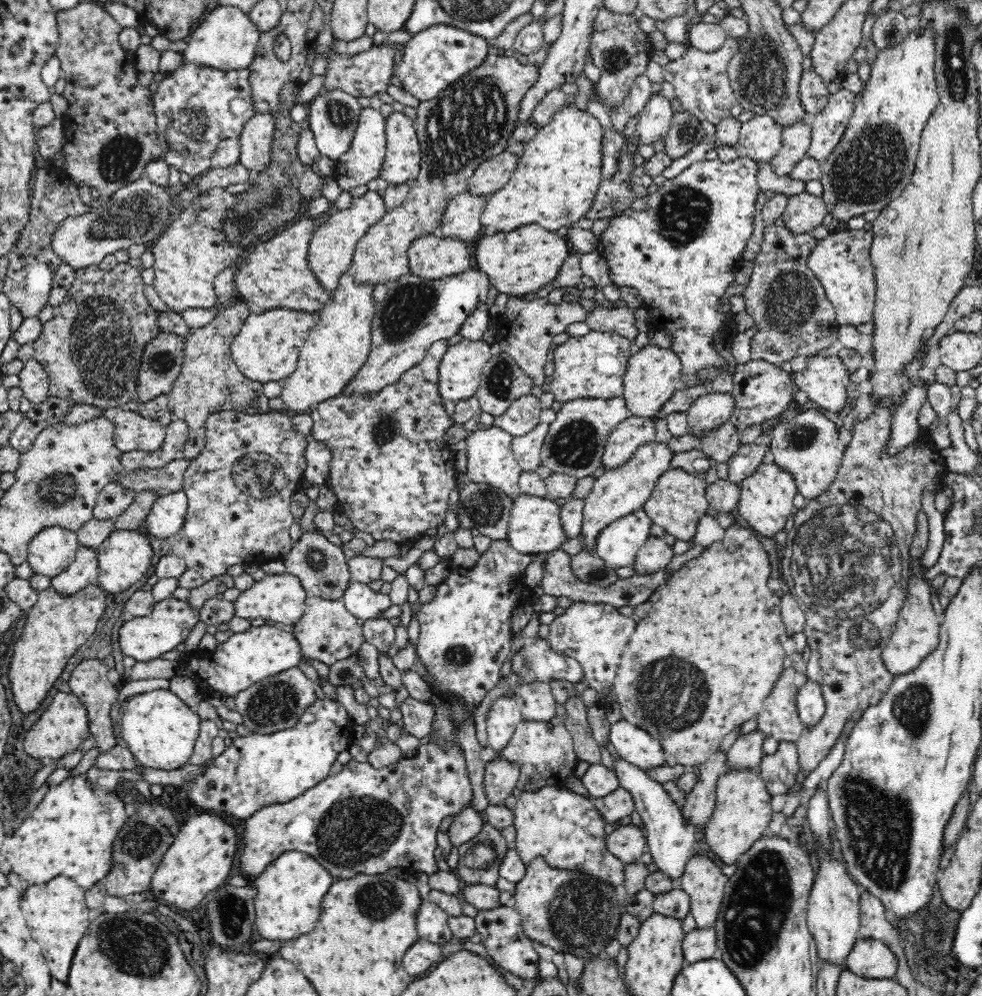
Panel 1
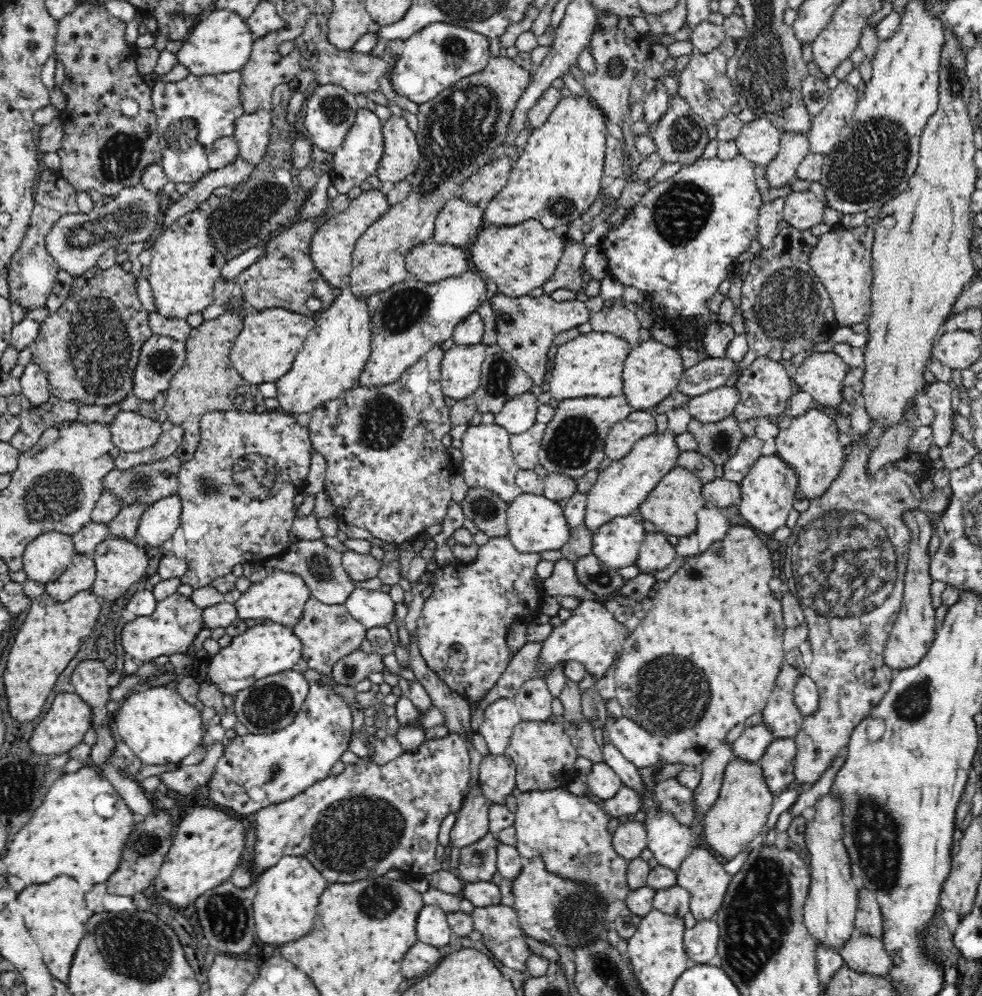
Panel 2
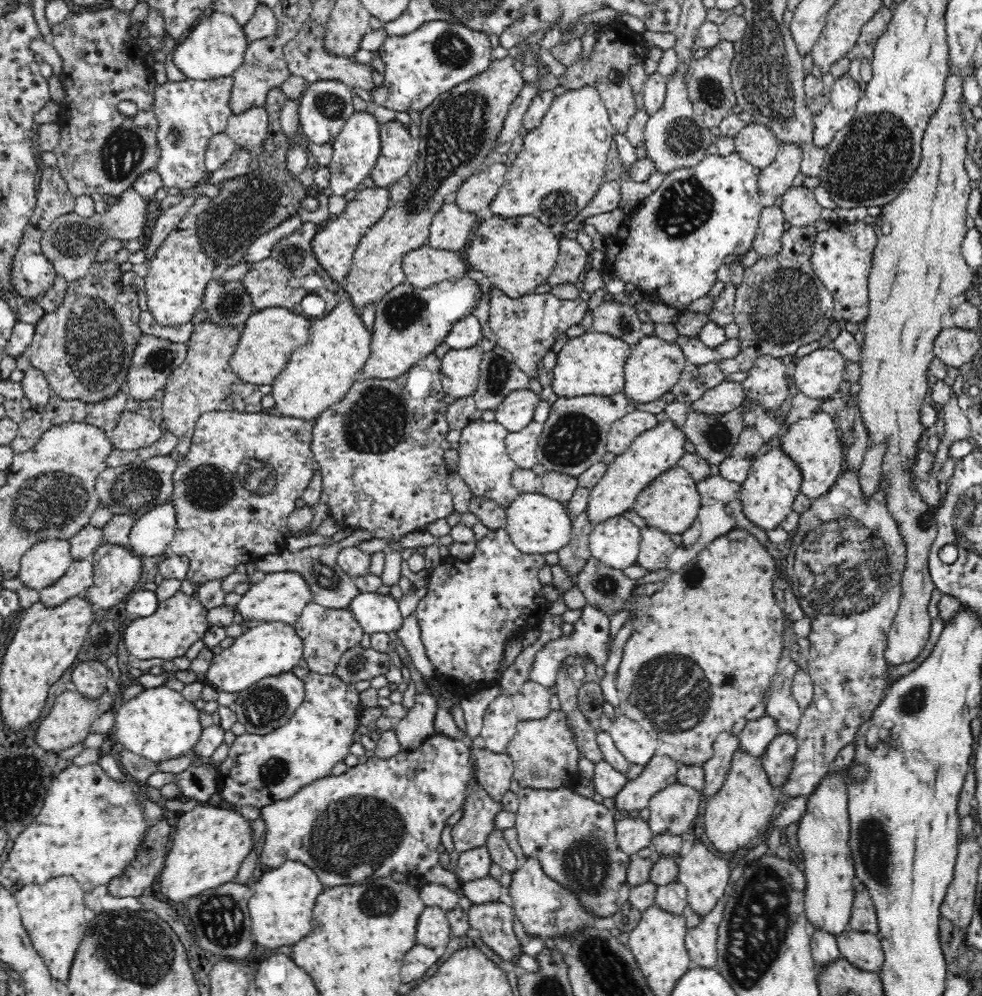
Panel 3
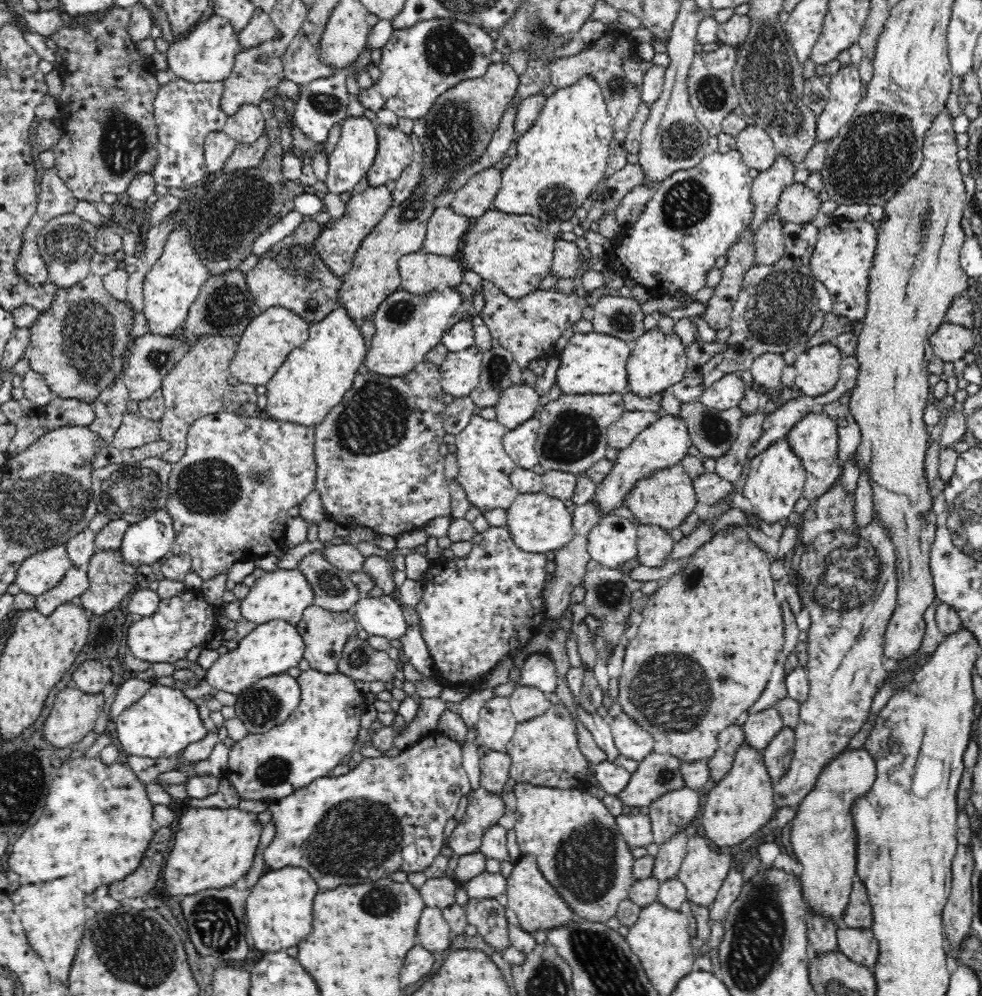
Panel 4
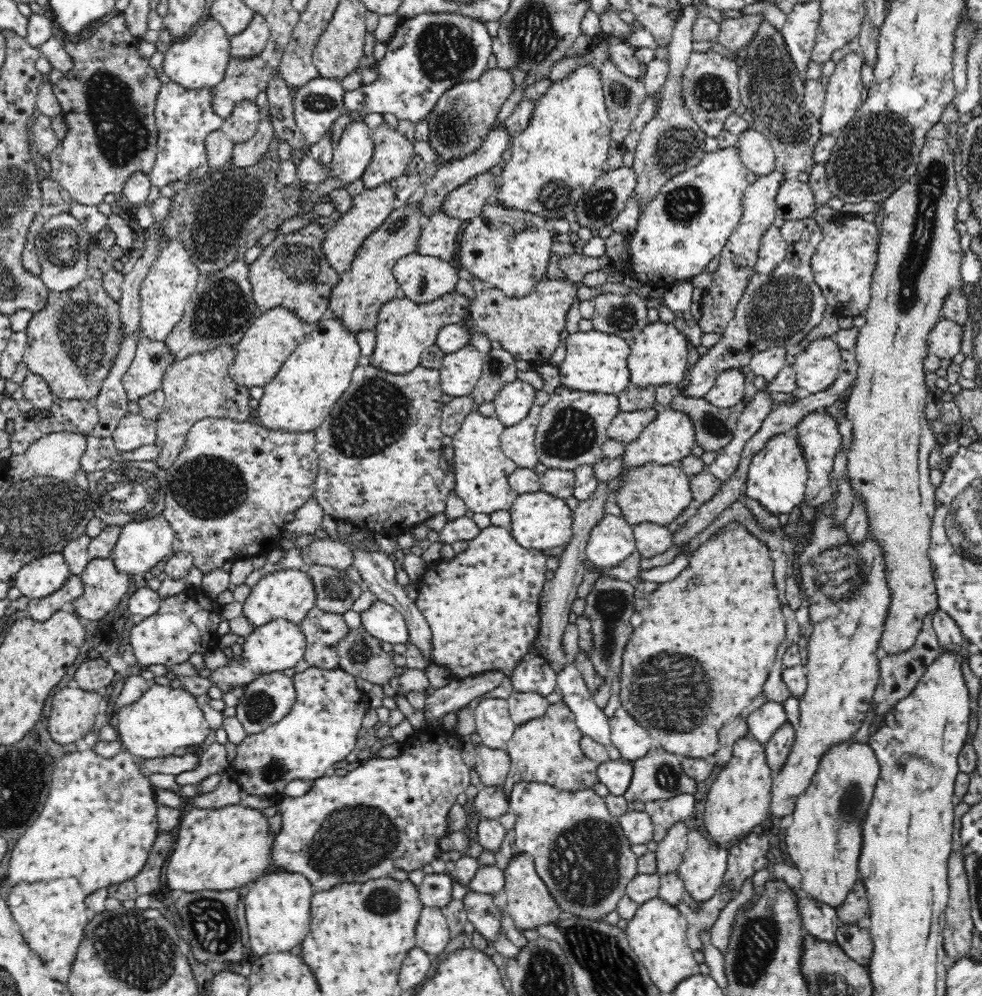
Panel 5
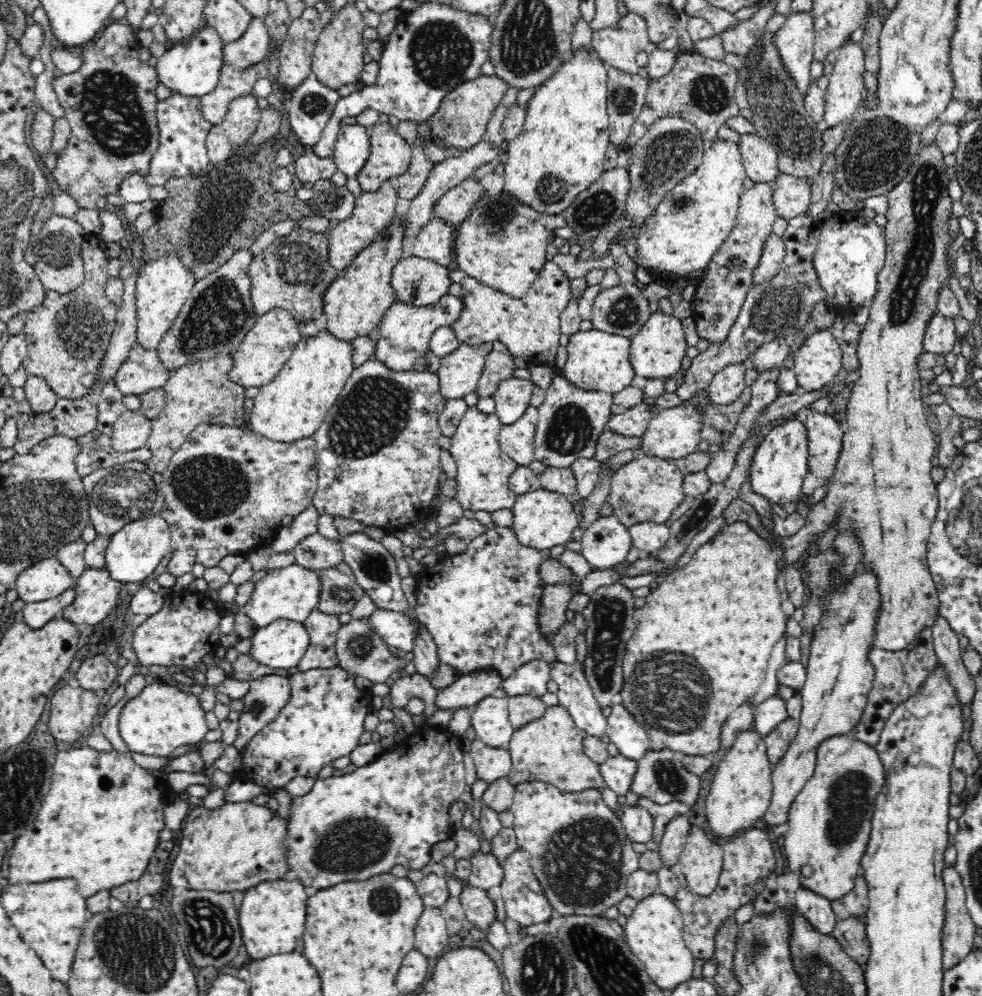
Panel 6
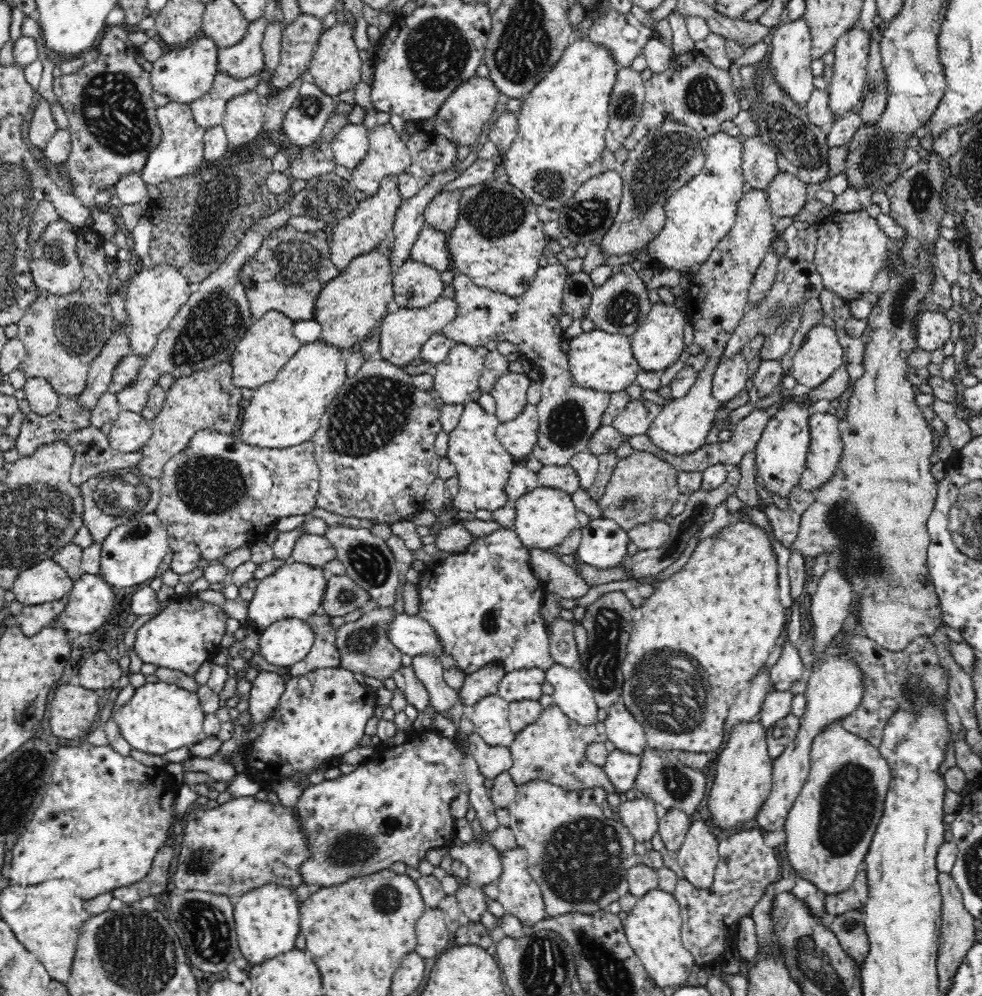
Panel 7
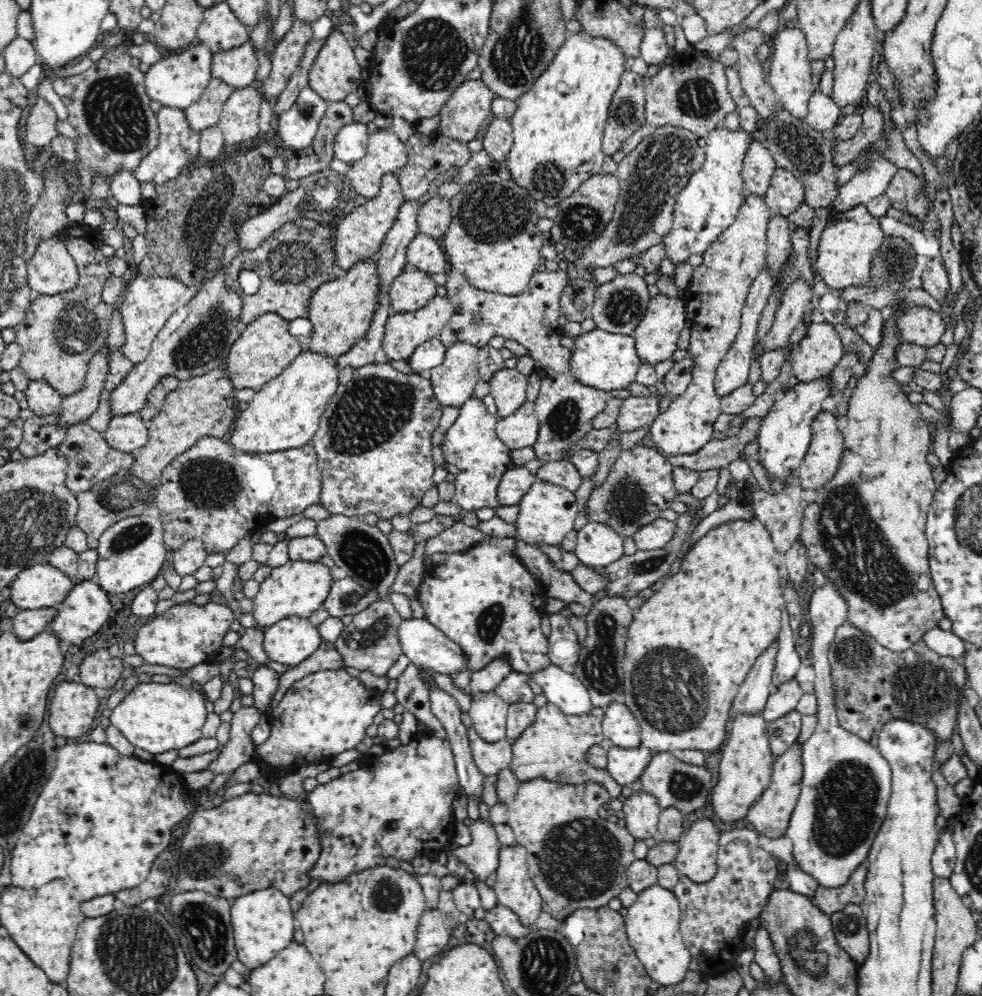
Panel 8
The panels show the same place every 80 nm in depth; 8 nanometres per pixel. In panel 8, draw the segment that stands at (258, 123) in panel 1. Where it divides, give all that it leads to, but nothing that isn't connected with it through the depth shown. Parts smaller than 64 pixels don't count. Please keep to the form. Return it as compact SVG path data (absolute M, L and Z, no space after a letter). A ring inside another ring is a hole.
M256 85L233 90L224 102L216 125L225 142L240 144L259 133L258 120L263 99Z

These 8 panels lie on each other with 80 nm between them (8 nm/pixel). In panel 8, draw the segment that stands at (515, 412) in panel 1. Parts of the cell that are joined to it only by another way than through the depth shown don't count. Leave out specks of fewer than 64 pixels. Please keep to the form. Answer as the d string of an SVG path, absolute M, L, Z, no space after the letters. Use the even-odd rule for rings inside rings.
M500 368L489 382L489 395L495 400L500 417L510 416L527 400L526 375L515 368Z

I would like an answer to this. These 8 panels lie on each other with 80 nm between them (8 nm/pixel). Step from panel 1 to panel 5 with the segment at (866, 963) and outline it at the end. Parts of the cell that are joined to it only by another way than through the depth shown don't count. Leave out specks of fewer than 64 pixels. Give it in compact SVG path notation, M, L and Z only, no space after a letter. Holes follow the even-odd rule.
M844 923L838 926L835 935L840 948L851 959L861 965L868 964L873 948L868 929L858 927L856 923Z

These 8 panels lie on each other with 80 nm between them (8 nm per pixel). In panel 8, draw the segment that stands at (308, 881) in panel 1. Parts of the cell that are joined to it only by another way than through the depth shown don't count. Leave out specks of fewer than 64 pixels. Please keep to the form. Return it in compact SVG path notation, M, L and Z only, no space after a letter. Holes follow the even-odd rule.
M276 889L257 890L233 899L230 914L238 960L250 970L266 964L292 942L295 914L290 909L290 899Z

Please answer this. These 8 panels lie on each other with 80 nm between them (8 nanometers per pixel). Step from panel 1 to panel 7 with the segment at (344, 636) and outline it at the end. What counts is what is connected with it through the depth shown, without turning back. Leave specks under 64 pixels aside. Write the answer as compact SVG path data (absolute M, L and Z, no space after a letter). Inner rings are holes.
M320 611L306 621L315 632L315 641L308 656L298 664L289 667L287 679L304 676L319 668L340 667L340 653L335 632L330 629L330 617Z

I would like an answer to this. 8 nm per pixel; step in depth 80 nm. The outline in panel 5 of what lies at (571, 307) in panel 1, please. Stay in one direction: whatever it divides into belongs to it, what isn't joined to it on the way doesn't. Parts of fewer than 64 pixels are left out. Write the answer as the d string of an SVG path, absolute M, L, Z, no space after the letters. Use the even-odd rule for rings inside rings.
M545 275L539 279L528 294L522 297L510 298L502 290L493 287L490 283L480 280L478 277L472 277L469 283L475 293L474 298L470 299L468 314L461 321L461 326L467 331L468 342L473 342L477 333L486 335L490 342L497 340L501 343L501 348L516 360L530 361L534 359L539 364L548 364L552 354L560 344L560 334L564 330L566 322L566 312L570 310L574 297L576 296L577 284L566 278L548 277Z

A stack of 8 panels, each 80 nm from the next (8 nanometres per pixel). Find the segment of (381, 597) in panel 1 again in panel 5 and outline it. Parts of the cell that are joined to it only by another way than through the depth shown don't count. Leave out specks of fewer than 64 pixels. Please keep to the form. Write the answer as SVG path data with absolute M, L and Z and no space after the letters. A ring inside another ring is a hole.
M377 601L361 614L361 624L376 638L390 644L410 643L409 630L401 612L382 601Z

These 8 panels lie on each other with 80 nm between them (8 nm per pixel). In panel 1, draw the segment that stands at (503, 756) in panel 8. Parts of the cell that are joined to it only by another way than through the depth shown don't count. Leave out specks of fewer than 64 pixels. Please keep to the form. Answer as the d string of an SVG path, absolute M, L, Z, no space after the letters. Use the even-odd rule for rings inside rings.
M501 755L484 762L484 795L489 805L504 805L506 798L516 788L520 771L518 765Z

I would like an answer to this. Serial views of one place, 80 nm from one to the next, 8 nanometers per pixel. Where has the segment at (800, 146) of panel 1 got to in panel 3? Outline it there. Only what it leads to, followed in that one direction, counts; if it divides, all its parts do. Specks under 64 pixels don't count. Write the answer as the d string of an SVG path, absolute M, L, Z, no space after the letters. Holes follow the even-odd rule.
M790 143L779 145L774 162L757 174L757 188L760 195L780 199L791 187L796 174L801 172L802 147Z

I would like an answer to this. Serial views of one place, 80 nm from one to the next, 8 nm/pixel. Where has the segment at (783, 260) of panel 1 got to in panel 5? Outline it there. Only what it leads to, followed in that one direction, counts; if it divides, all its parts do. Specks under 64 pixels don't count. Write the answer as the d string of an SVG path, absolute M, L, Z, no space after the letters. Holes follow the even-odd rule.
M813 217L785 220L780 228L787 242L787 256L768 275L754 274L738 303L735 317L720 340L700 354L690 369L690 380L684 386L684 396L703 398L714 386L715 378L729 368L741 368L749 364L754 354L768 346L789 347L798 344L820 322L826 308L826 297L814 280L811 258L822 240L821 227Z

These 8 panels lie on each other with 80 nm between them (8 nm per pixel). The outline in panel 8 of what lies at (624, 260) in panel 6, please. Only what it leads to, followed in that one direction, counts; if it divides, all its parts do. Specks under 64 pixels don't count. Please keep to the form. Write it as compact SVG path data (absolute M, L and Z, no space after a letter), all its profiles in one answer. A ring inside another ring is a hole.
M636 273L618 274L610 282L601 284L595 292L591 317L596 327L612 334L631 335L641 322L651 296L644 278Z

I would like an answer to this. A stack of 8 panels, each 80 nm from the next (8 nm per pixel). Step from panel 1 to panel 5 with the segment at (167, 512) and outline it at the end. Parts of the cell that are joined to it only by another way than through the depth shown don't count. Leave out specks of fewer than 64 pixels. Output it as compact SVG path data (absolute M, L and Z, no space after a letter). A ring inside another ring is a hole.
M162 513L154 518L141 522L130 522L122 527L118 541L114 545L110 560L114 562L116 571L126 574L132 578L137 574L144 574L154 568L168 554L174 552L173 541L175 540L174 530L164 518Z

